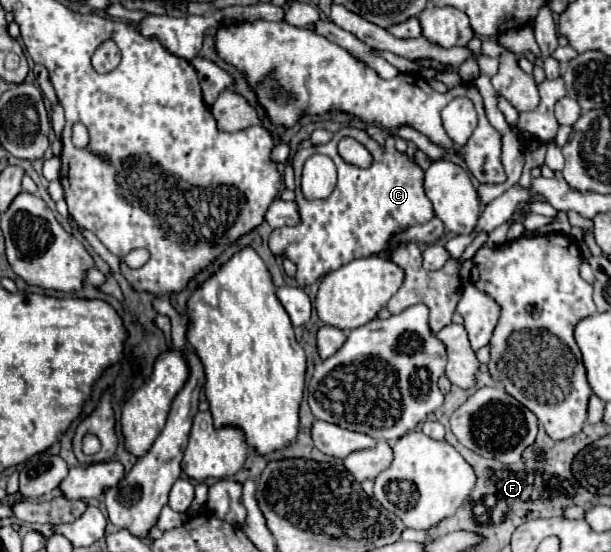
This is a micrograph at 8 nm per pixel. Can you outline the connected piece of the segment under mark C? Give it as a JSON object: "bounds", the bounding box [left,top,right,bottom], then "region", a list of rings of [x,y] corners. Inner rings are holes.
{"bounds":[269,128,435,286],"region":[[[343,128],[335,132],[333,138],[323,146],[309,146],[297,150],[291,164],[295,168],[295,202],[299,206],[301,220],[295,226],[283,226],[273,230],[269,238],[269,248],[275,256],[287,256],[297,264],[295,278],[301,286],[315,282],[329,270],[337,270],[337,266],[345,266],[345,262],[351,262],[353,258],[365,258],[383,252],[395,232],[413,224],[425,224],[435,216],[433,206],[423,192],[421,166],[407,154],[399,152],[395,148],[395,140],[387,140],[383,146],[379,146],[363,130]],[[343,136],[359,140],[373,154],[375,160],[371,168],[353,168],[351,164],[341,160],[341,156],[337,154],[337,142]],[[315,152],[329,156],[339,170],[337,188],[329,198],[321,200],[321,204],[309,204],[299,188],[301,168],[305,160]]]}

